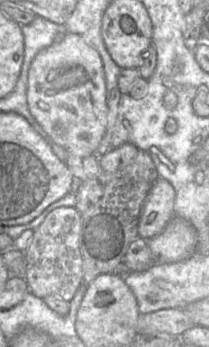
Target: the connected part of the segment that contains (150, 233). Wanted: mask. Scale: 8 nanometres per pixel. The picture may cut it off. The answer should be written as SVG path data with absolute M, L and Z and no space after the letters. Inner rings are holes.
M159 177L152 186L141 212L138 236L149 240L163 231L173 218L175 189L172 184Z

